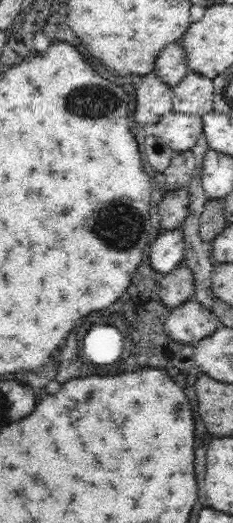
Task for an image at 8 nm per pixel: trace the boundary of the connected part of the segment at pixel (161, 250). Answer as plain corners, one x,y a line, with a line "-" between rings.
181,228
160,231
150,246
150,265
155,270
167,274
184,260
184,250

